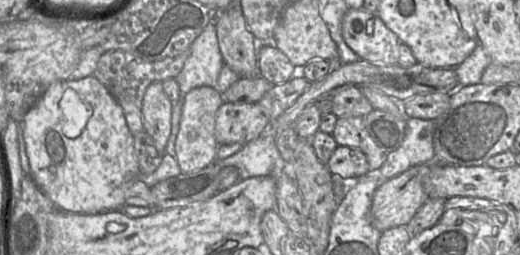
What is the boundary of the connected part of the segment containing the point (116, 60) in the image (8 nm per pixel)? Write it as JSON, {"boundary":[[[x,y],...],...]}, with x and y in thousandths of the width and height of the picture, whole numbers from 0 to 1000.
{"boundary":[[[363,192],[306,239],[275,243],[250,208],[233,196],[213,196],[194,216],[179,298],[202,337],[233,416],[244,494],[250,518],[260,529],[277,514],[273,475],[273,392],[283,341],[298,318],[313,322],[327,306],[338,306],[348,282],[362,220]]]}

